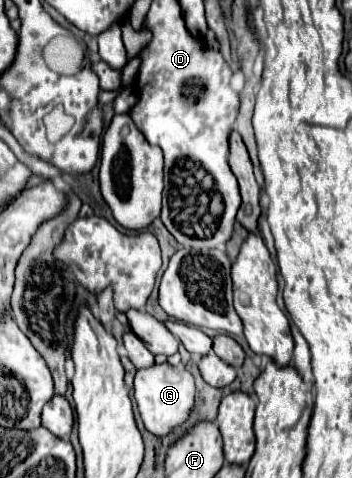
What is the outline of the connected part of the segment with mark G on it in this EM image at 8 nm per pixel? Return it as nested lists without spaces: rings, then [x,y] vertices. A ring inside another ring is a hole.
[[[155,364],[145,370],[137,370],[135,382],[133,382],[133,396],[137,400],[137,410],[141,414],[141,420],[145,424],[145,430],[149,430],[153,436],[167,436],[171,434],[177,426],[183,426],[191,410],[195,406],[195,382],[189,370],[181,370],[175,366],[165,364]]]

